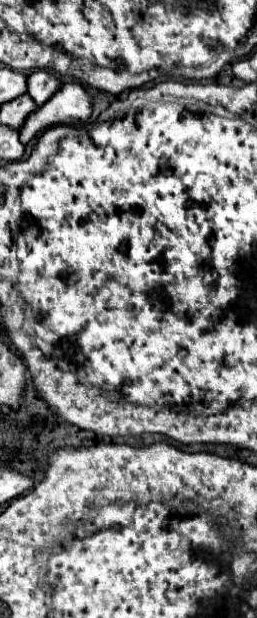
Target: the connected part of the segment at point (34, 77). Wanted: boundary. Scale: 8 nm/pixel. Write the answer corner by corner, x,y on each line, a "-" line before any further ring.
36,70
28,76
28,94
34,98
38,106
46,104
60,90
60,86
62,82
44,70

